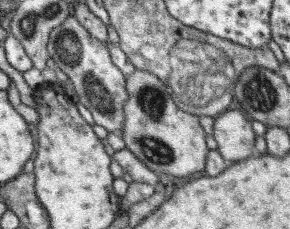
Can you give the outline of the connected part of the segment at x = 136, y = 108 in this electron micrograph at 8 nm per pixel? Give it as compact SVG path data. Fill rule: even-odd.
M135 69L126 75L125 88L123 128L118 132L125 148L153 173L192 177L202 171L209 149L204 142L205 133L198 124L198 116L178 109L166 83L144 69Z

